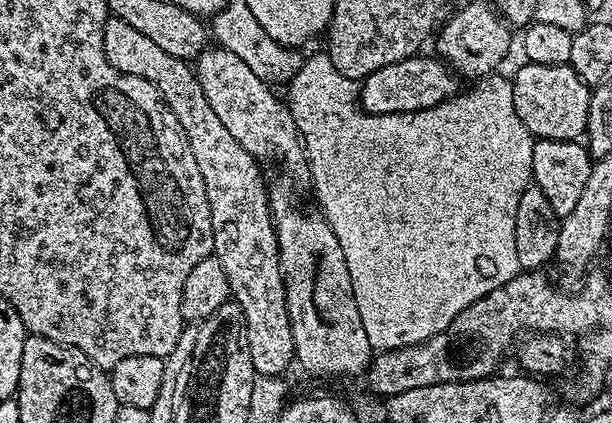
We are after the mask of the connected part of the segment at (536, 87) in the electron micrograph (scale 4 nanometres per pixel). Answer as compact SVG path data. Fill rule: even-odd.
M523 63L523 68L512 76L512 102L520 122L539 140L581 141L588 126L588 102L591 85L578 77L569 64L544 66L543 64Z

